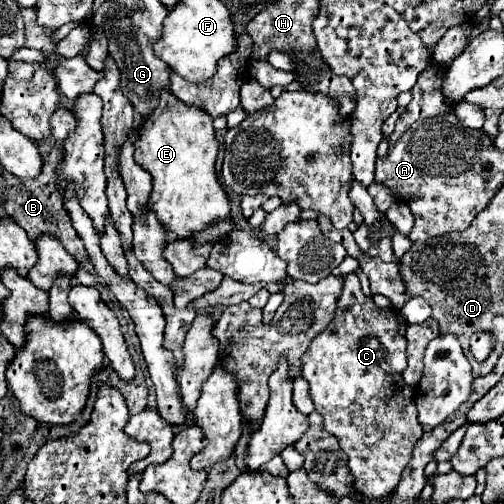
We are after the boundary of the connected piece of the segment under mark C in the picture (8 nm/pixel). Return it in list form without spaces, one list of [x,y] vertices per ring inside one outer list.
[[[350,273],[344,275],[344,287],[338,299],[338,309],[330,325],[318,333],[302,357],[302,377],[310,383],[310,397],[316,411],[324,417],[324,427],[340,441],[348,455],[350,473],[356,479],[356,491],[370,499],[390,495],[400,481],[402,469],[412,459],[412,447],[422,437],[418,411],[414,405],[414,389],[404,385],[400,373],[406,369],[406,321],[398,309],[376,307],[370,297],[362,293],[360,279]]]

